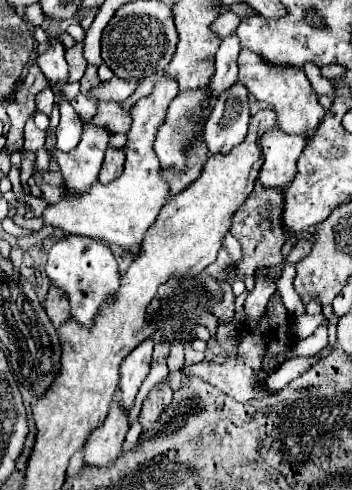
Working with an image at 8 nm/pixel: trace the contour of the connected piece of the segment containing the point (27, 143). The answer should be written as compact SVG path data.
M34 116L29 118L24 127L24 149L33 151L34 153L44 146L46 132L38 129L34 124Z

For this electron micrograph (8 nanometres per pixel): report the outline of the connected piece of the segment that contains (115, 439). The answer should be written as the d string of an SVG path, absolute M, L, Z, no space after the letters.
M116 400L110 404L110 412L104 424L92 432L84 446L84 466L110 466L122 450L124 436L128 432L128 414L116 408Z

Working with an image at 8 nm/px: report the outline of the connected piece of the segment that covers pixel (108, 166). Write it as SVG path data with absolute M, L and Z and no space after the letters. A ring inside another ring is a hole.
M108 148L102 170L100 170L100 176L98 176L98 182L100 184L110 184L112 180L116 180L122 174L122 170L124 170L124 152Z

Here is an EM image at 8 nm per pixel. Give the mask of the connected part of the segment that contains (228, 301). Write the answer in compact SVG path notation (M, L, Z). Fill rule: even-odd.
M228 284L222 286L224 290L224 298L218 300L214 306L212 306L212 312L216 318L220 318L222 322L230 322L234 318L234 292Z

